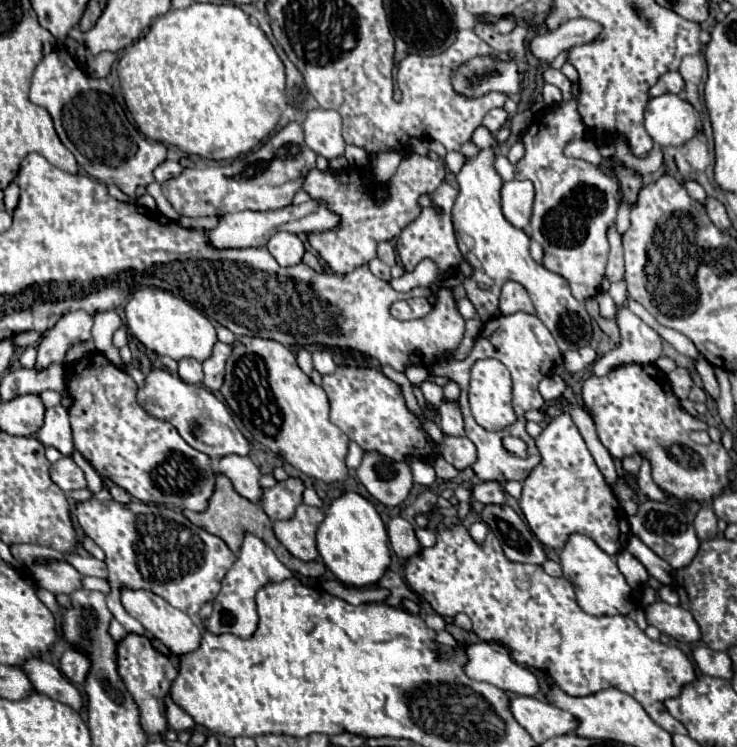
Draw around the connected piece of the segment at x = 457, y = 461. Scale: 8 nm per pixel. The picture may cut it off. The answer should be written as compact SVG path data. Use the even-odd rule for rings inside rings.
M444 435L444 441L438 445L438 455L442 455L458 471L464 471L476 461L476 447L468 437Z

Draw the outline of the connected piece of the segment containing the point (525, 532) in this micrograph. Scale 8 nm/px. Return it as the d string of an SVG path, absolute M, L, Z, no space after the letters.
M484 505L478 517L490 527L490 531L502 543L502 549L510 561L520 563L544 563L546 553L540 541L532 535L528 525L516 515L510 505Z

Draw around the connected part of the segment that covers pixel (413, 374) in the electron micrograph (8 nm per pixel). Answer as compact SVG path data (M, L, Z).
M408 365L408 367L404 369L404 375L410 379L412 385L418 387L418 385L428 377L428 369L426 369L426 367L420 367L420 365Z

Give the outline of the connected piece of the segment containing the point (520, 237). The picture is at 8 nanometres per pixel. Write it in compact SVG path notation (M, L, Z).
M480 125L474 131L472 141L482 151L478 157L468 159L464 163L462 171L456 175L460 193L458 193L454 209L452 209L452 221L454 221L458 247L464 255L464 259L468 259L474 267L472 277L464 285L468 299L476 307L478 317L482 321L488 321L498 315L500 287L506 281L516 281L528 291L528 295L536 307L538 319L550 329L552 337L558 343L560 353L586 347L592 337L592 325L590 325L590 315L584 309L584 303L580 303L572 297L568 281L564 277L544 269L544 265L536 263L530 257L530 253L528 253L530 237L522 229L516 229L514 225L510 225L506 221L506 217L502 215L502 209L500 209L502 179L494 171L494 135L486 127Z

